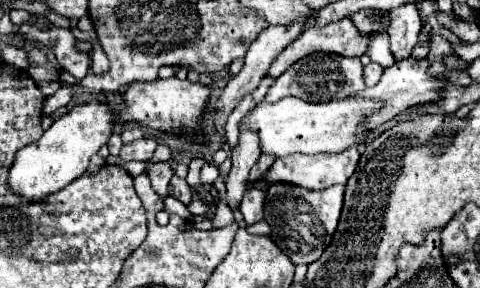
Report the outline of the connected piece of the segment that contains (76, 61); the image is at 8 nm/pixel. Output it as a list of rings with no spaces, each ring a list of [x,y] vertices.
[[[24,22],[18,30],[28,42],[40,42],[58,58],[58,64],[62,70],[70,72],[74,78],[84,78],[90,70],[90,56],[88,52],[78,52],[74,46],[74,34],[68,28],[56,28],[50,26],[46,30],[36,28],[32,22]]]

